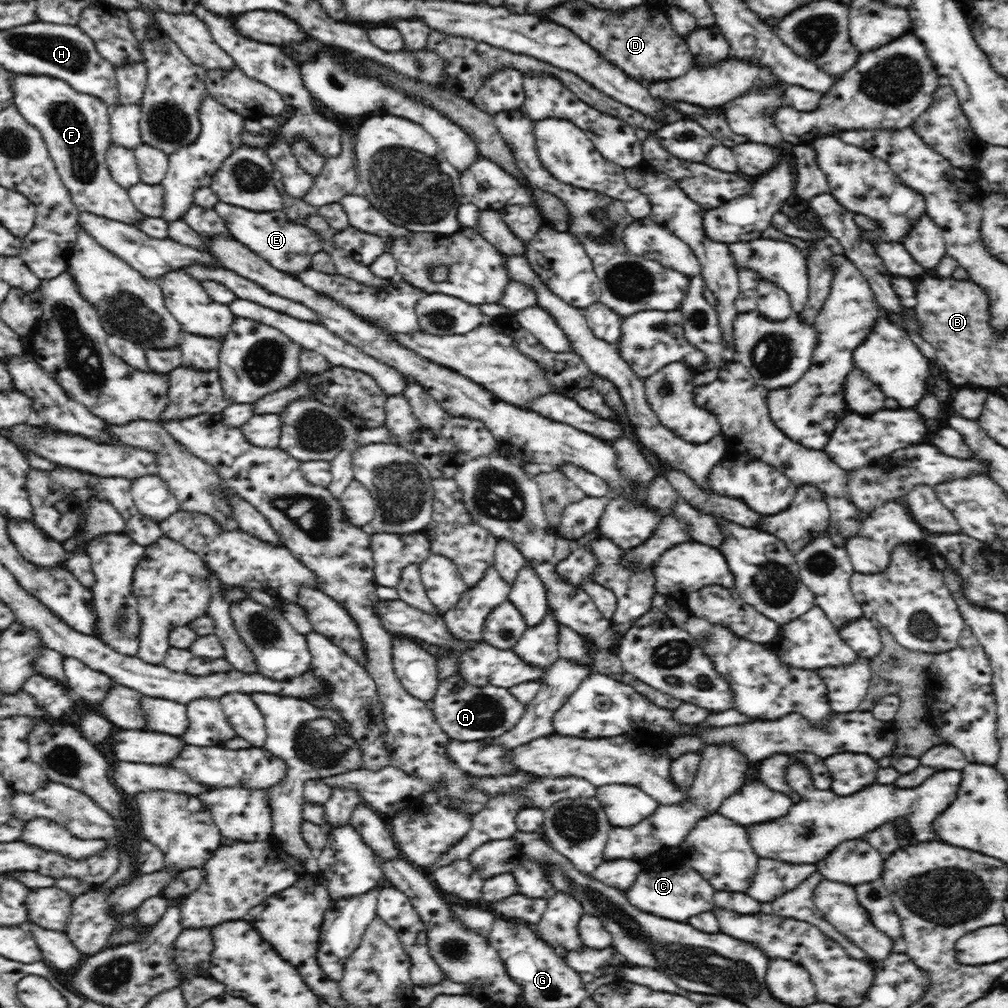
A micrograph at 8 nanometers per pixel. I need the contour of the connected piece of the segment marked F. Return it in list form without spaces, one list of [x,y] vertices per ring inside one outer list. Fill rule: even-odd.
[[[46,75],[12,76],[14,106],[43,136],[49,156],[80,212],[136,226],[144,215],[133,205],[127,189],[112,178],[105,156],[111,142],[110,108],[102,99],[75,91],[70,84]]]

